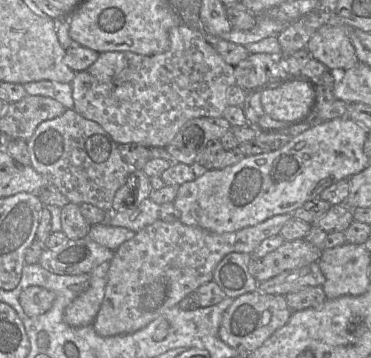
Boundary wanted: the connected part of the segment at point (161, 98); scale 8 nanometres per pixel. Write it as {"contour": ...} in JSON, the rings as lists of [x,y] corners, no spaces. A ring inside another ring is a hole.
{"contour":[[[184,24],[177,25],[169,31],[170,46],[167,51],[154,55],[141,55],[133,52],[125,52],[126,67],[111,81],[101,82],[87,71],[77,72],[71,82],[73,89],[74,107],[77,113],[88,120],[98,123],[117,144],[138,144],[148,148],[166,147],[176,136],[180,128],[189,120],[199,117],[222,117],[223,112],[229,106],[228,90],[236,85],[234,66],[226,63],[220,54],[210,45],[202,33]]]}

